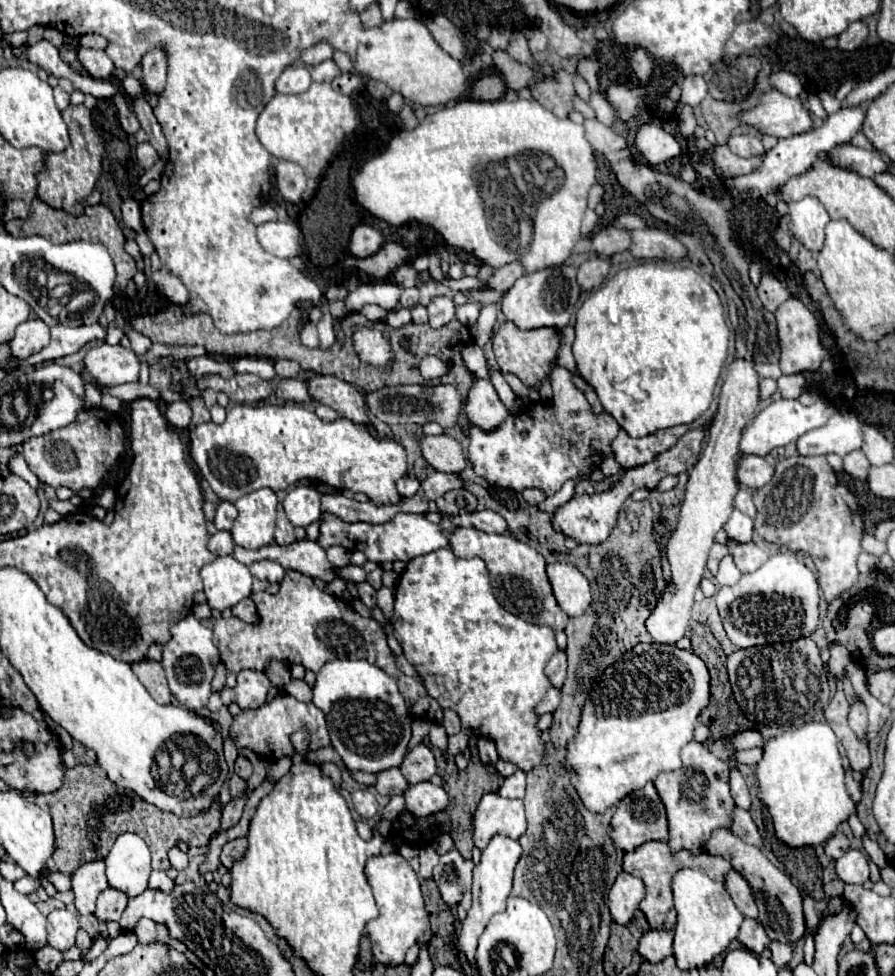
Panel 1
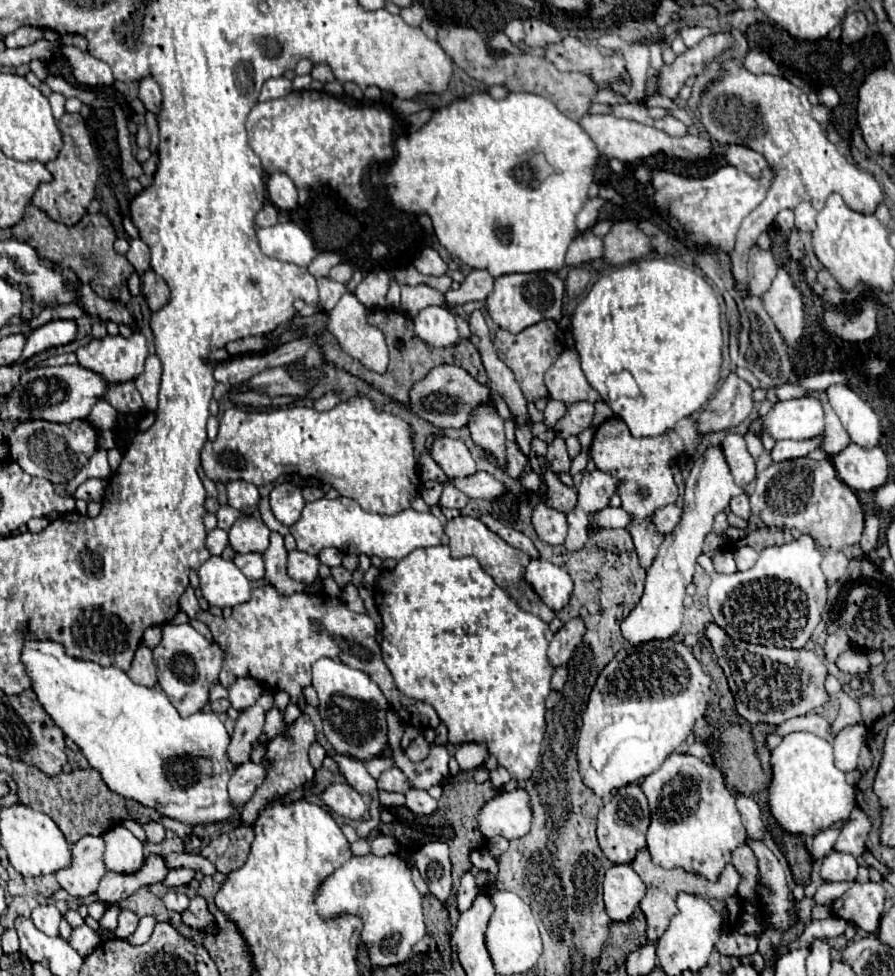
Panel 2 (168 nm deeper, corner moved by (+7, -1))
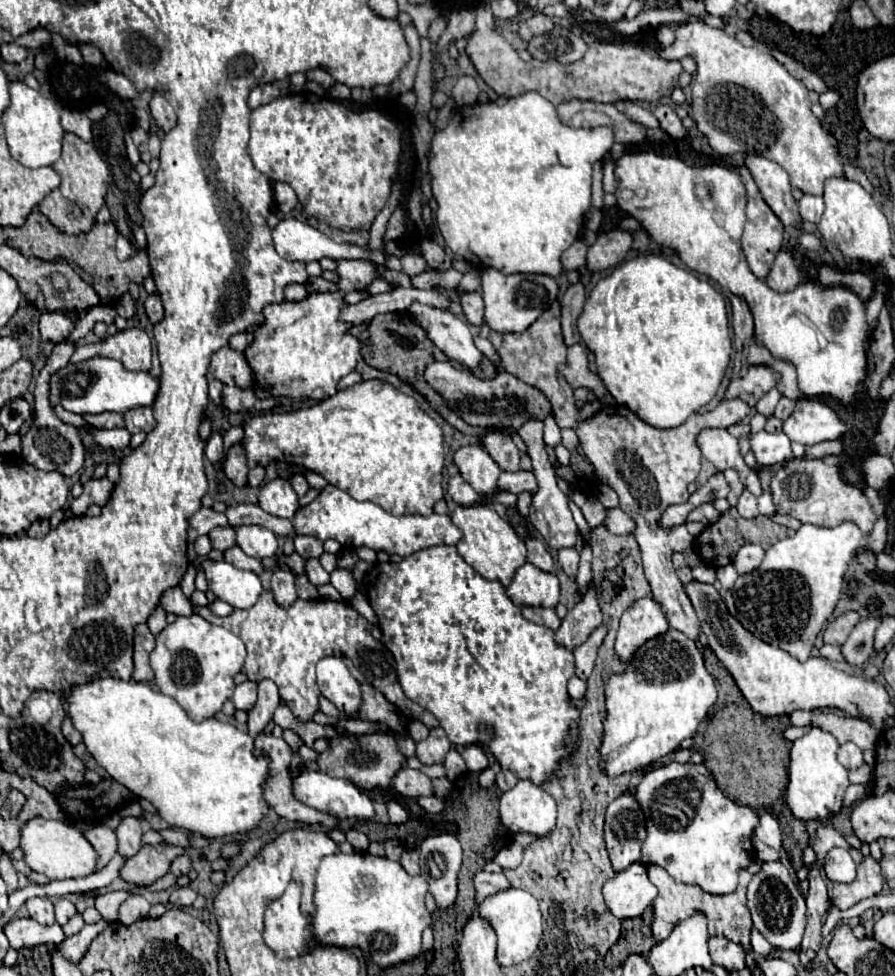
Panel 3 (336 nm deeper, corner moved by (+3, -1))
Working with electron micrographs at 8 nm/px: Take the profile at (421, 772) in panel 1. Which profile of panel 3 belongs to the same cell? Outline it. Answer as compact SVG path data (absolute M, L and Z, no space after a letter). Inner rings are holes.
M433 728L425 740L417 742L417 758L419 758L419 762L423 762L427 766L441 764L441 762L445 762L449 748L451 748L451 744L445 736L445 730Z

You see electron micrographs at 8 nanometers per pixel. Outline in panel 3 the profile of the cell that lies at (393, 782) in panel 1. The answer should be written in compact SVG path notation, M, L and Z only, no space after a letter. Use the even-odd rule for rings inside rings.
M403 766L395 778L393 778L393 788L409 798L419 798L419 796L433 796L433 786L431 786L431 778L425 776L419 770L411 770L407 766Z

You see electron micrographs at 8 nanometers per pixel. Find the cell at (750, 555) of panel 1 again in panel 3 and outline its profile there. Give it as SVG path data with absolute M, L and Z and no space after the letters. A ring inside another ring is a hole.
M745 544L745 546L739 548L733 564L735 564L735 568L737 568L739 574L747 574L747 572L753 572L761 564L763 554L765 554L765 550L761 546L757 546L757 544Z

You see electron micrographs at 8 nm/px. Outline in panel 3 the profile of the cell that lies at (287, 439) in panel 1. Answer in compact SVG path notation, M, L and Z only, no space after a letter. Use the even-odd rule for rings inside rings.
M367 380L359 382L347 390L337 392L335 396L295 412L283 414L261 414L245 420L245 438L241 446L245 446L247 466L263 466L283 460L303 466L321 474L329 484L349 492L353 498L361 502L377 502L385 506L391 514L433 514L433 504L443 498L441 488L441 468L443 468L443 434L439 424L429 418L417 404L415 398L405 396L393 386Z

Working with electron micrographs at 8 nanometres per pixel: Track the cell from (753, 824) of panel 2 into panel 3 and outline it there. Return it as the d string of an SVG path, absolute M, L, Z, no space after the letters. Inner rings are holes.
M763 812L759 814L759 824L753 830L753 848L759 860L767 862L767 860L777 860L779 858L779 850L781 850L781 830L777 820Z

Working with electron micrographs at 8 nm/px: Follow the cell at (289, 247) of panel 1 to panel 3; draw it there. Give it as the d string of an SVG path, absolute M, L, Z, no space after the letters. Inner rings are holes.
M287 218L281 220L275 228L273 228L273 244L275 250L281 258L285 260L299 260L299 262L313 262L313 260L321 260L321 258L333 258L333 260L353 260L353 259L370 259L378 265L384 266L386 259L383 253L378 250L372 251L357 246L349 246L349 244L335 244L333 240L329 240L325 234L321 234L319 230L311 228L309 224L303 224L295 218Z

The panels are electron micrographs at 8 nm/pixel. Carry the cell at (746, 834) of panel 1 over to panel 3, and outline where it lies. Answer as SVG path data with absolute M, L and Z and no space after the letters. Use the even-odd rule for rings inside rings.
M779 860L763 862L761 872L765 872L765 876L761 876L763 880L751 880L751 888L747 888L753 926L771 942L773 948L795 950L799 948L805 926L807 926L805 898L801 896L795 882L791 880L789 870Z

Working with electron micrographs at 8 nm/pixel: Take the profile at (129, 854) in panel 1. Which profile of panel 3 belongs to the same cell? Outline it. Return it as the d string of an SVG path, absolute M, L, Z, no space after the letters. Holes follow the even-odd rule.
M123 818L115 834L117 834L117 844L119 844L117 852L123 858L131 858L137 854L137 850L141 850L143 832L141 832L141 822L137 818Z

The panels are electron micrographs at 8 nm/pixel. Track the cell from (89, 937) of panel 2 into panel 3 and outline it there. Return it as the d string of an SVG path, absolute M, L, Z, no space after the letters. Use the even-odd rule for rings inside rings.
M31 918L9 920L5 924L3 932L9 938L11 948L15 948L15 950L19 950L23 946L33 948L33 946L39 946L39 944L55 944L55 946L59 946L67 938L59 924L41 926Z

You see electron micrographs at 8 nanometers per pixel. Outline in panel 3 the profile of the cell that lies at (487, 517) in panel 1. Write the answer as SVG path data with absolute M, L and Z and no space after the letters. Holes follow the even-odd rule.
M525 538L525 546L527 546L527 560L531 564L535 564L537 568L541 568L545 572L553 572L553 560L551 560L547 548L539 540Z

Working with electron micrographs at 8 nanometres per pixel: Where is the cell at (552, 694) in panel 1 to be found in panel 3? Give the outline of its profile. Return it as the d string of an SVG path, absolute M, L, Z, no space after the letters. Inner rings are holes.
M601 624L589 638L587 642L583 642L579 648L573 650L573 656L575 656L575 674L581 678L581 680L587 680L591 670L593 670L593 664L595 664L595 656L597 656L597 648L601 646L603 638L605 638L605 624Z

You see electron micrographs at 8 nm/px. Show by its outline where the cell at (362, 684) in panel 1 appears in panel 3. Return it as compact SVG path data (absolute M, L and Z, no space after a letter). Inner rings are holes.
M323 658L317 664L317 682L321 694L333 702L347 718L359 718L363 704L361 684L351 676L349 668L341 658Z

